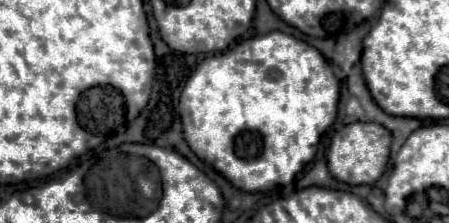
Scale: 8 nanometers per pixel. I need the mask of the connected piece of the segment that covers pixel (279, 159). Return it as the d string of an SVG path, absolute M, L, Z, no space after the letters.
M282 31L253 36L204 59L186 81L178 105L184 139L198 159L212 165L242 191L268 191L276 185L295 183L298 171L327 155L334 135L338 91L332 67L312 45Z

